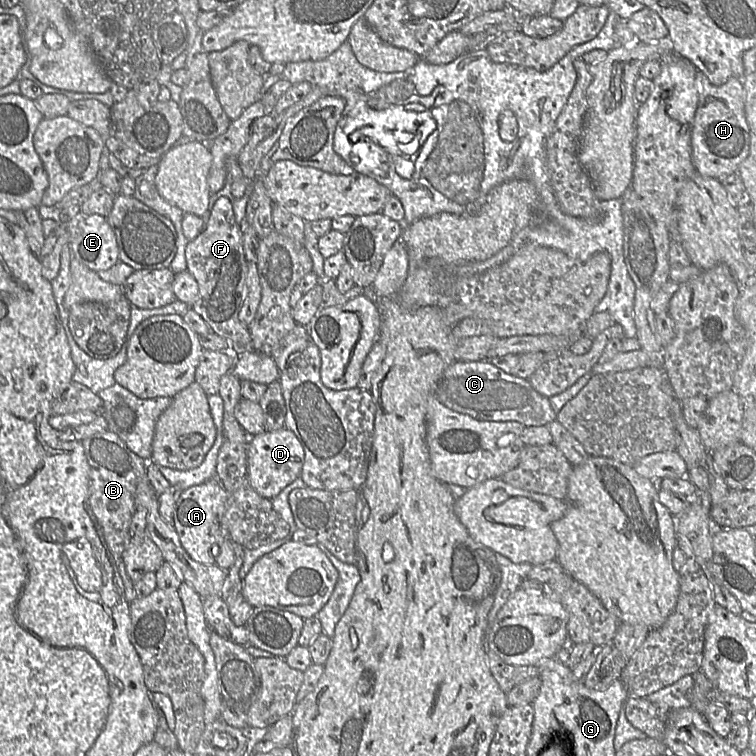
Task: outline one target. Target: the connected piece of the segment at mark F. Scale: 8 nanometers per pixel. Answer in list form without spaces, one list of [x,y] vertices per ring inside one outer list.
[[[211,194],[209,211],[204,219],[203,230],[185,248],[186,270],[193,275],[199,287],[198,299],[192,309],[205,320],[211,332],[230,342],[230,353],[252,352],[249,328],[238,317],[249,264],[245,259],[243,234],[234,220],[231,201],[227,197],[217,199],[217,195]]]

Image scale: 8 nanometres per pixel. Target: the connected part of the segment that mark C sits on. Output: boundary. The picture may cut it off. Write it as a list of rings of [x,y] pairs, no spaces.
[[[489,360],[455,361],[442,374],[437,393],[454,411],[484,421],[516,421],[525,427],[547,426],[557,418],[549,398],[543,396],[529,380],[509,374]]]

